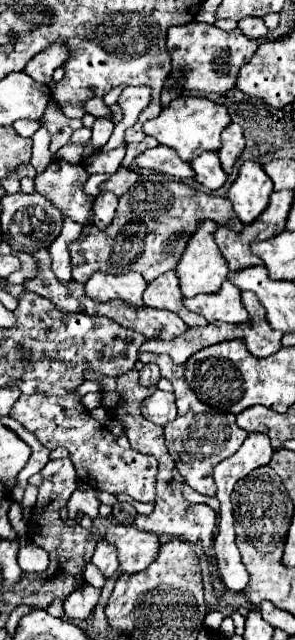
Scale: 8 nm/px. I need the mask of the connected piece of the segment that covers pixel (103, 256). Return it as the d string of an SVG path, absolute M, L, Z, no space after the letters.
M139 181L119 199L115 219L107 229L99 231L95 225L87 225L83 227L79 239L69 245L73 279L85 283L95 271L113 275L137 271L149 283L155 277L175 269L187 239L205 219L235 231L243 229L243 223L233 213L227 197L209 195L179 181Z

